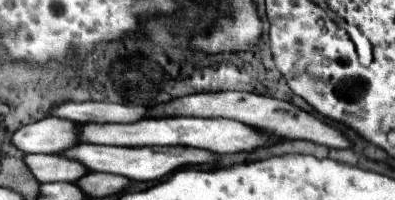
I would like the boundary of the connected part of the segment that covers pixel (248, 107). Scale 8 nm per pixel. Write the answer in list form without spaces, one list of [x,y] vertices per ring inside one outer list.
[[[243,91],[185,95],[185,97],[149,107],[149,115],[151,117],[181,117],[183,115],[183,117],[213,117],[213,119],[223,117],[223,119],[241,121],[241,123],[245,123],[253,129],[259,129],[263,133],[269,133],[277,139],[307,139],[307,141],[327,145],[327,147],[337,147],[337,149],[351,147],[351,143],[341,133],[337,133],[333,127],[325,125],[317,117],[305,113],[303,109],[299,109],[287,101],[279,101],[279,99],[255,95],[255,93],[243,93]]]

